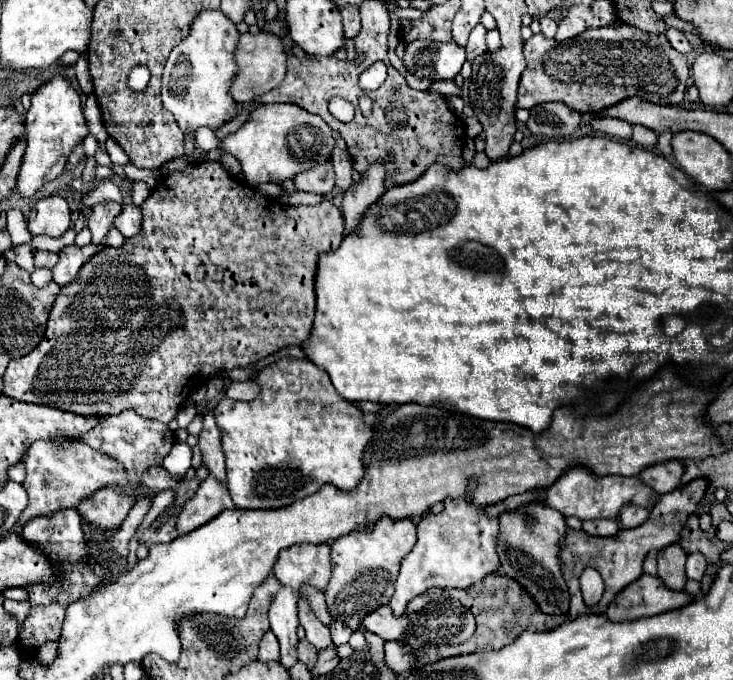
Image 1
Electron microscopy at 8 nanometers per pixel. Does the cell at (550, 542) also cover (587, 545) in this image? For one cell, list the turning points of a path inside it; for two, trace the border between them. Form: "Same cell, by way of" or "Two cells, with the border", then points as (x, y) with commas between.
Two cells, with the border (568, 528), (565, 539), (561, 542), (560, 557), (562, 560), (561, 570), (563, 578), (567, 583), (570, 600)

